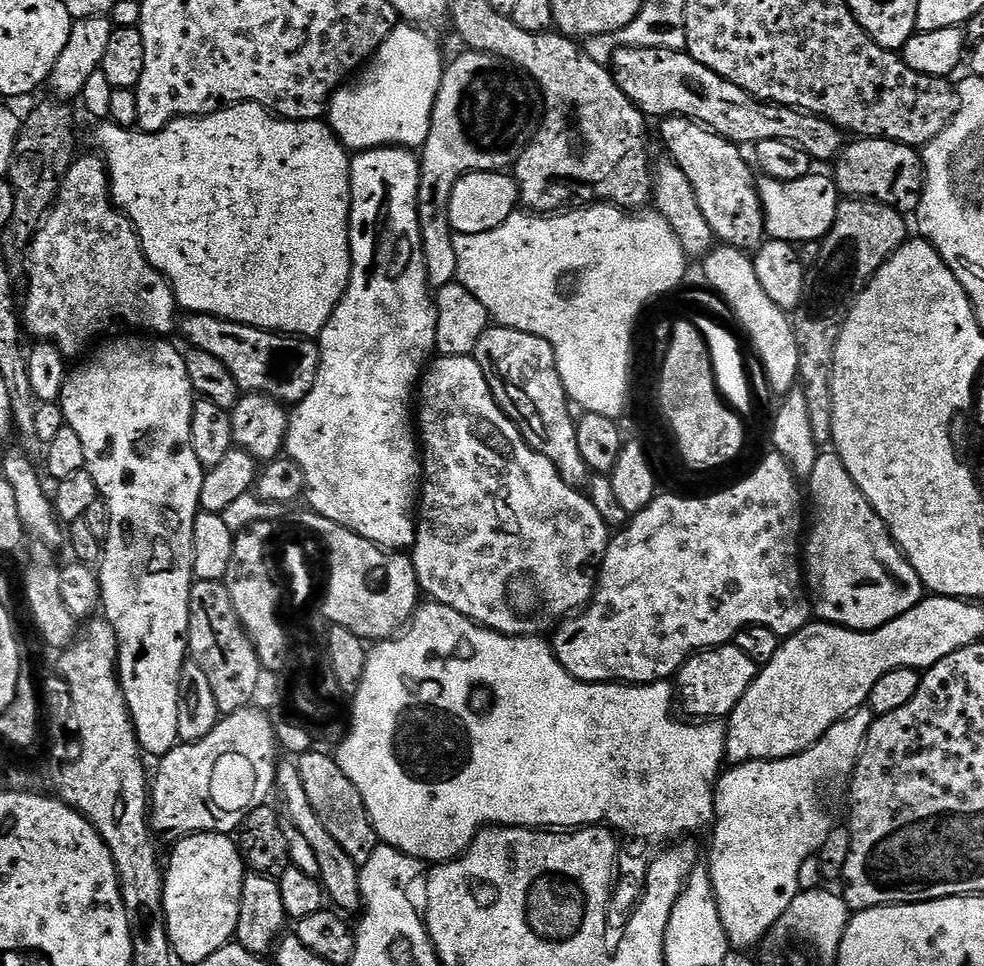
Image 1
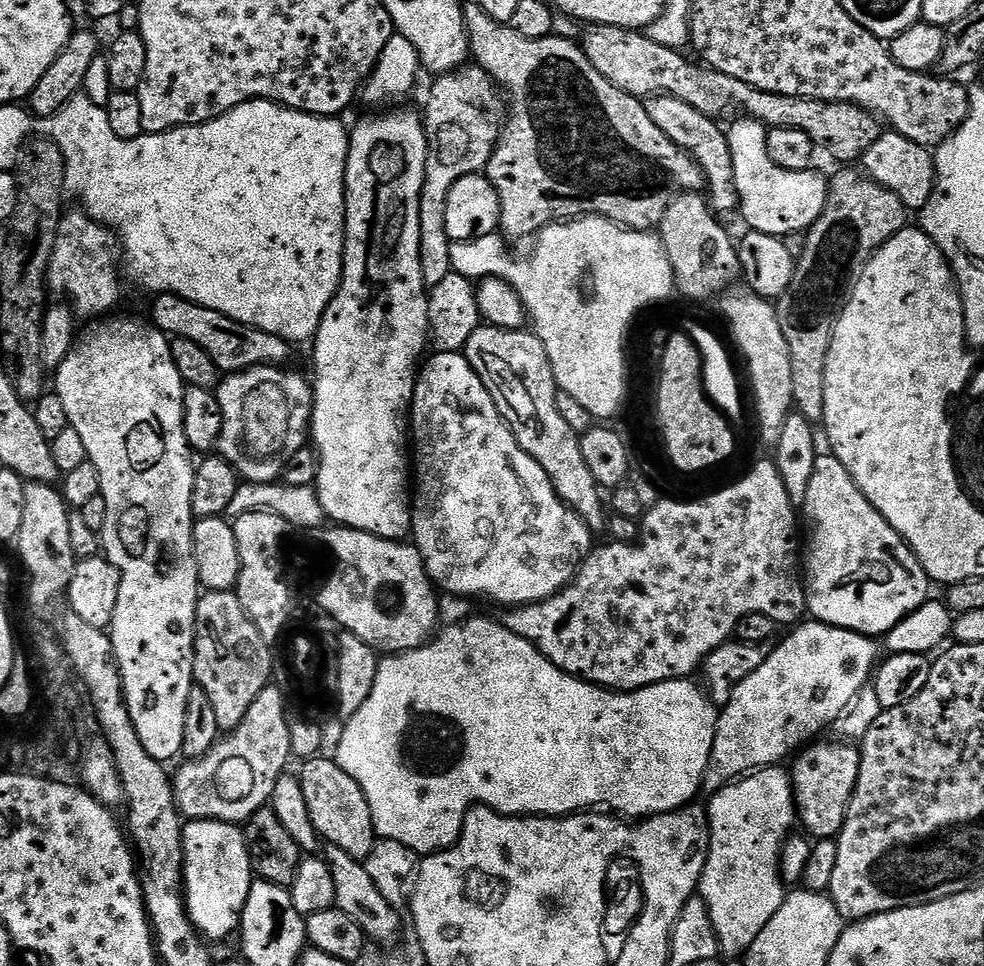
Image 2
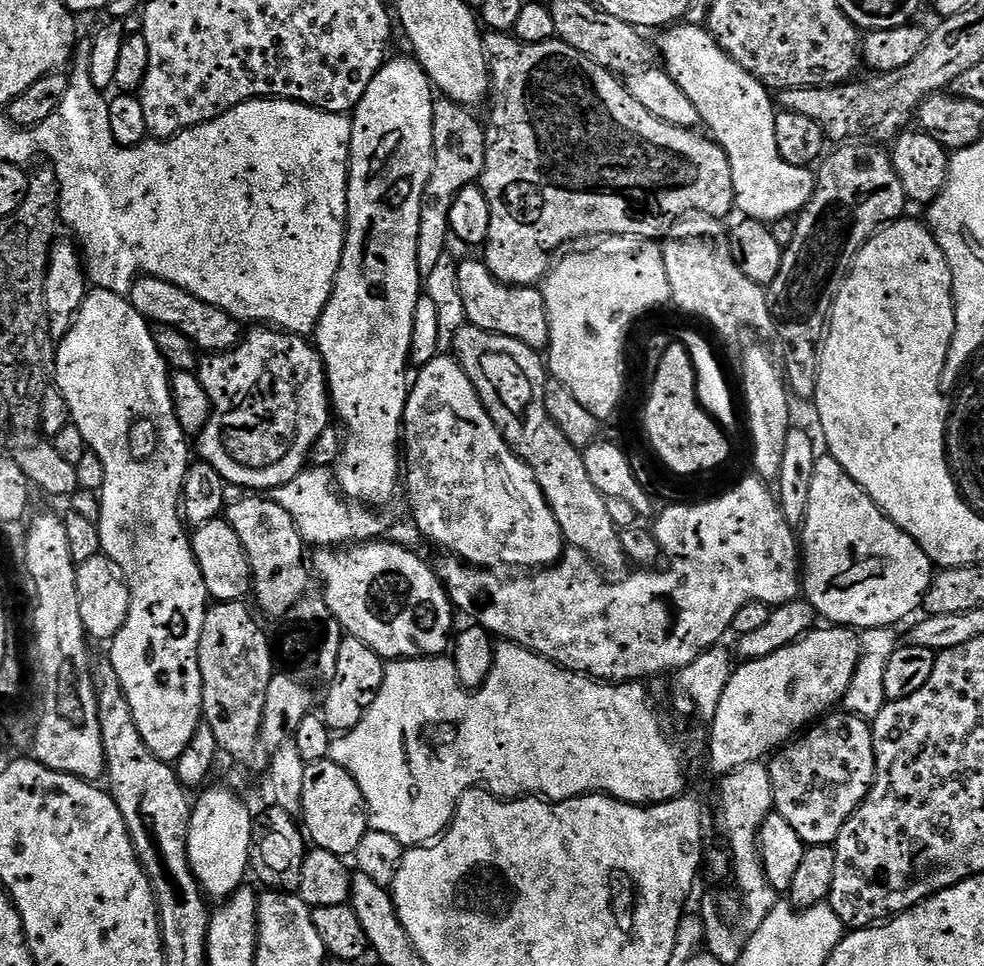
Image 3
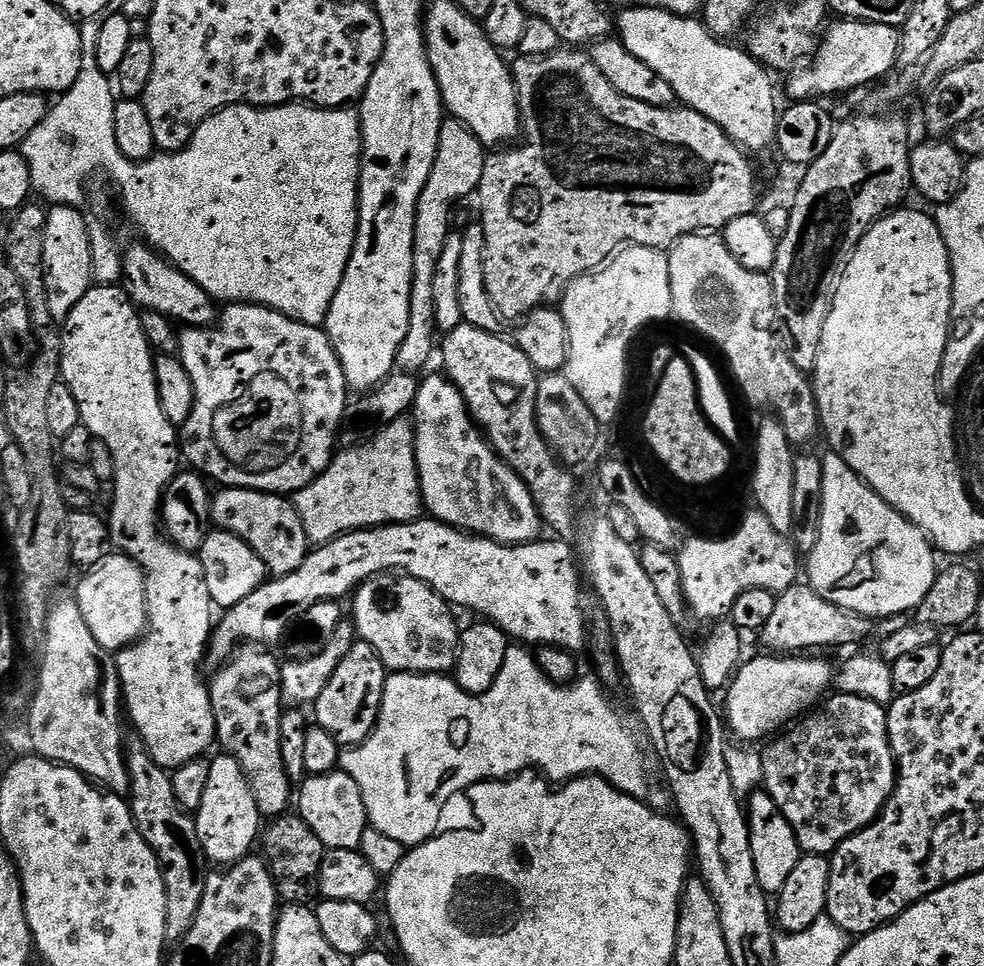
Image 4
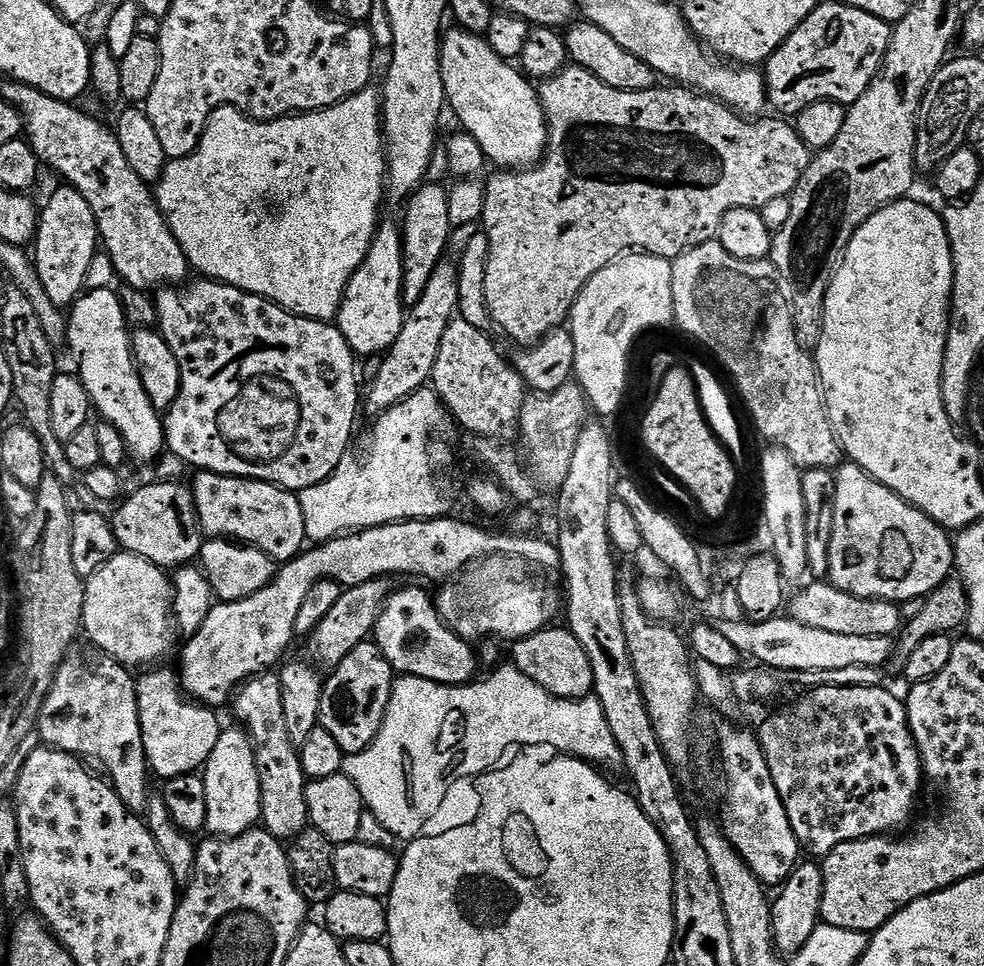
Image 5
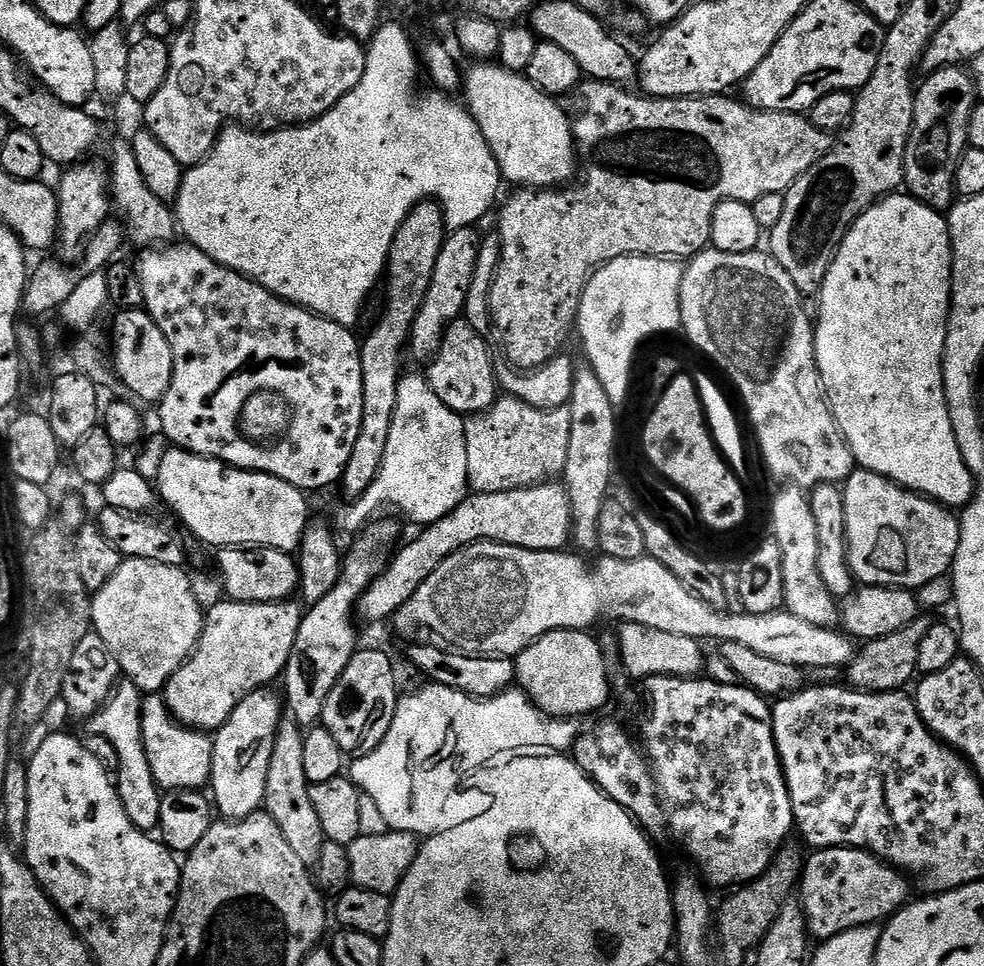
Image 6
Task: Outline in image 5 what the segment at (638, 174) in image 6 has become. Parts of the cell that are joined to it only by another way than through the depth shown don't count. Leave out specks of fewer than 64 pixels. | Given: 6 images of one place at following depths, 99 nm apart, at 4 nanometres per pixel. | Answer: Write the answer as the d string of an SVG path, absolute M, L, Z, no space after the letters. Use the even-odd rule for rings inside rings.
M565 66L561 72L554 74L549 80L539 85L538 95L544 117L548 123L548 147L539 164L529 166L523 170L500 170L497 176L492 176L484 184L484 216L482 215L482 230L488 235L488 261L484 271L484 301L488 307L488 319L497 324L510 339L520 346L539 344L551 332L563 329L569 323L572 307L578 294L586 286L586 282L598 270L602 270L621 256L639 250L650 256L663 256L665 260L673 261L689 248L697 248L717 239L720 235L722 218L730 214L735 208L755 208L759 210L766 206L773 198L779 196L791 197L796 183L812 163L813 153L802 142L796 133L795 127L788 124L787 119L764 120L765 118L748 119L727 108L720 100L713 100L711 96L697 94L683 86L657 86L650 90L627 92L618 90L614 86L606 86L590 70Z

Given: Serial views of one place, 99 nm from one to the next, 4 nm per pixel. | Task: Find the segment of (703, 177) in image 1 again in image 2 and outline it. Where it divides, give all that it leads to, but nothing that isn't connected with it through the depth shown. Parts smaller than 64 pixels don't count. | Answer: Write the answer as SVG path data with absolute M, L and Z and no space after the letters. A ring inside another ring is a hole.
M658 96L649 99L646 104L650 114L650 122L670 138L682 150L686 150L692 156L694 162L704 172L704 182L707 188L706 199L713 212L735 213L740 207L738 190L732 180L734 178L734 166L730 158L730 146L728 145L728 133L723 127L719 128L717 121L711 116L702 114L690 106L690 102L682 102L682 98L673 96Z

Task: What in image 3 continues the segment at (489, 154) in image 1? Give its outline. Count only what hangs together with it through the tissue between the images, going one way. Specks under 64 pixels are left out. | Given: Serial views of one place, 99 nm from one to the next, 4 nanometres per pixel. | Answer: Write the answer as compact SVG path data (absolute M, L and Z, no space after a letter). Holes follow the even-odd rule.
M447 98L437 99L434 103L434 154L432 173L422 194L422 214L418 222L418 270L421 277L430 274L438 260L449 251L450 206L454 198L464 188L473 187L479 181L484 169L485 125L463 104L456 104Z

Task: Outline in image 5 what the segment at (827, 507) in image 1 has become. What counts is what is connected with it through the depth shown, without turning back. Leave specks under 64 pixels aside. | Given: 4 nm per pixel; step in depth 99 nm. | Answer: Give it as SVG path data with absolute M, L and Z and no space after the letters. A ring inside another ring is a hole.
M844 462L835 469L836 493L834 494L834 528L828 546L827 583L846 594L875 600L919 601L929 596L954 572L954 540L941 524L935 524L912 504L907 504L882 482L851 462Z

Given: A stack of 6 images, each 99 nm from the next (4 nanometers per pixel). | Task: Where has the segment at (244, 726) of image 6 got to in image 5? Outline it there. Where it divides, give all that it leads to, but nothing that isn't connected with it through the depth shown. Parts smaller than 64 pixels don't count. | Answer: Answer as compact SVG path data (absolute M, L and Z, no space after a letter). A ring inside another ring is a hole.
M225 727L218 742L204 763L202 775L206 782L207 831L216 838L231 838L249 832L261 823L260 775L256 751L252 748L252 737L243 727Z

